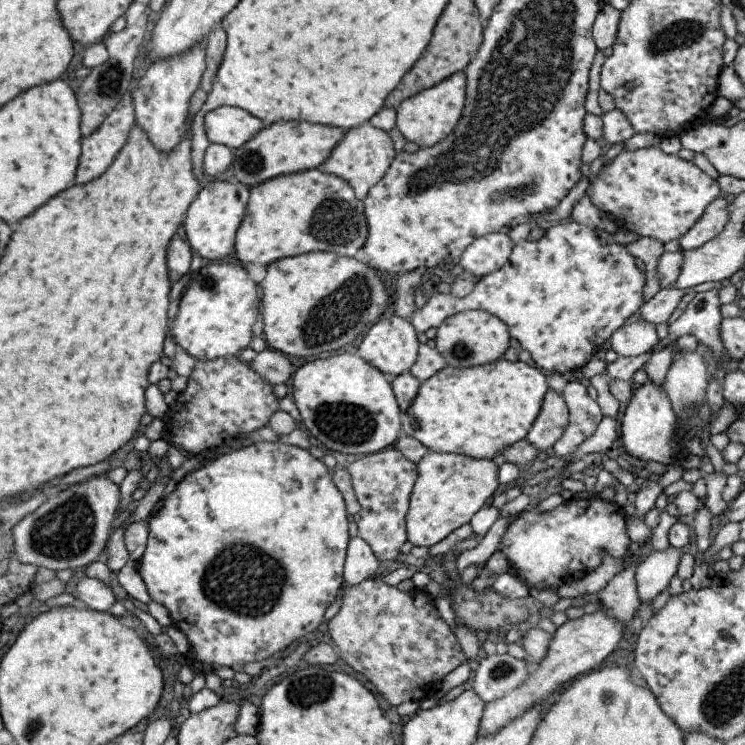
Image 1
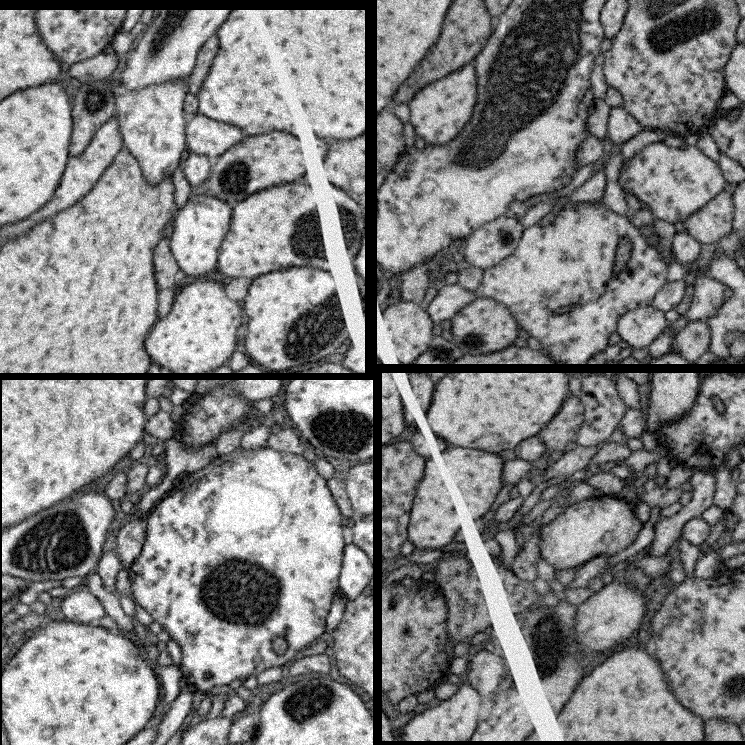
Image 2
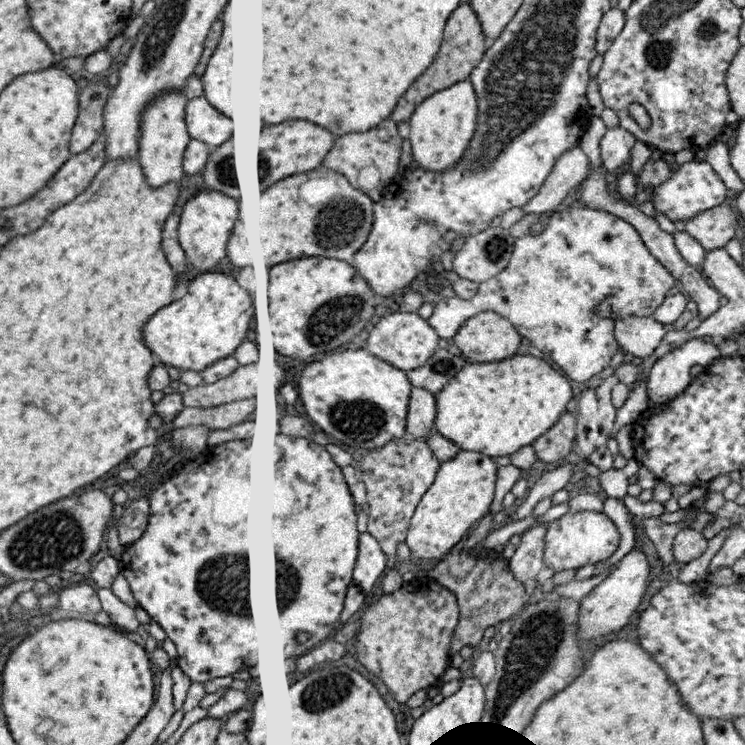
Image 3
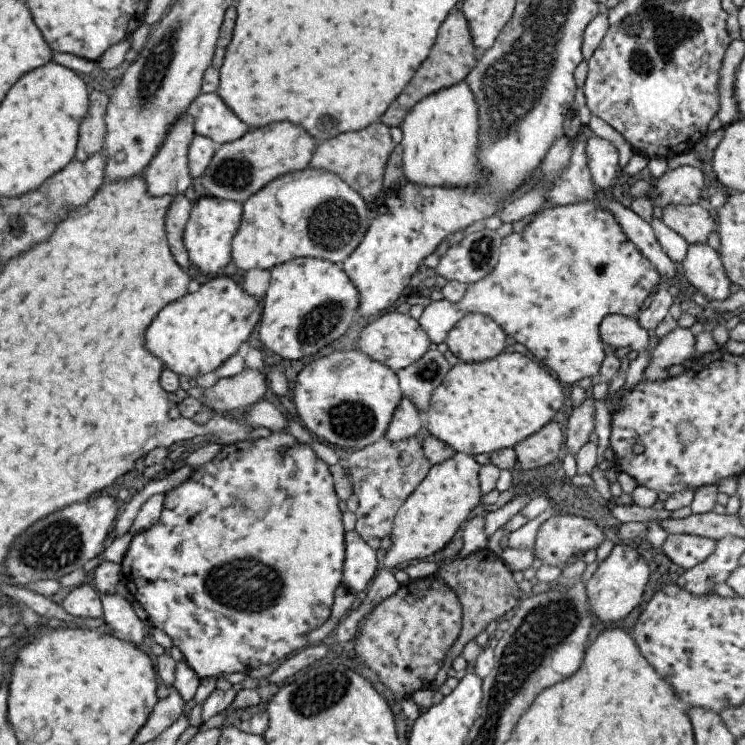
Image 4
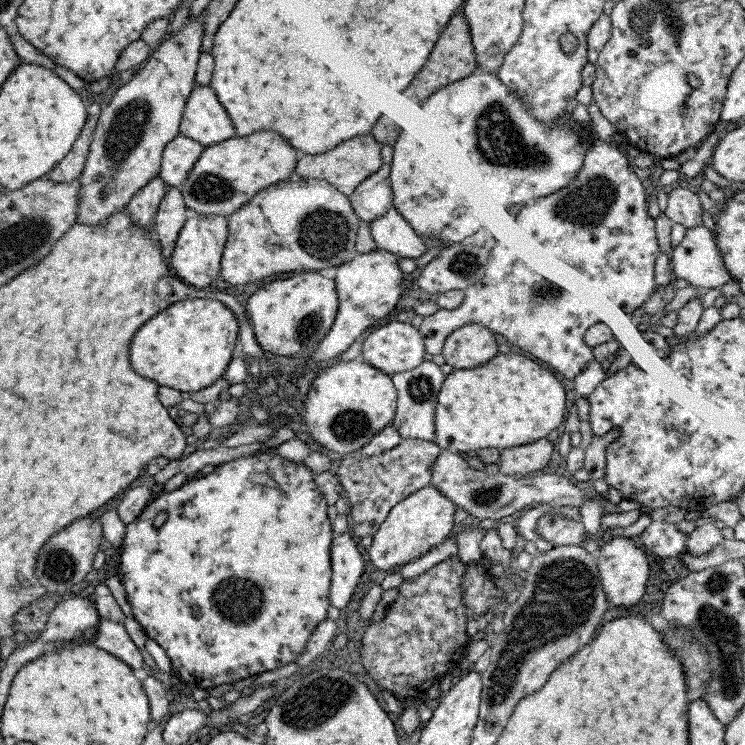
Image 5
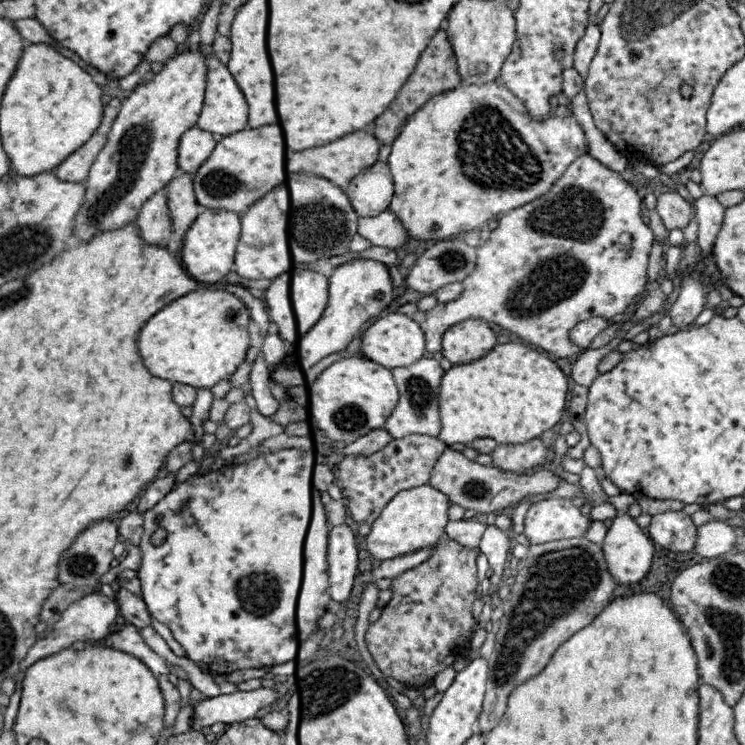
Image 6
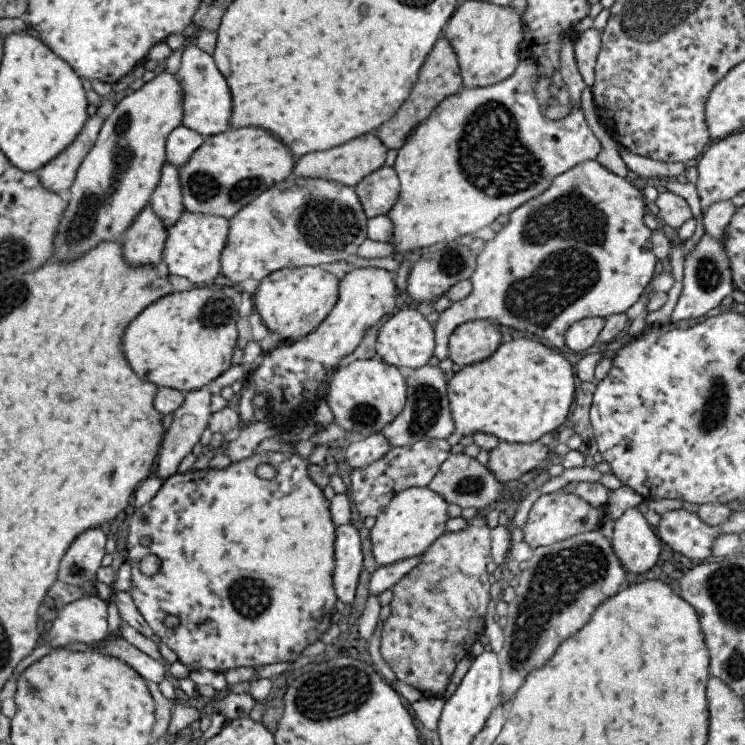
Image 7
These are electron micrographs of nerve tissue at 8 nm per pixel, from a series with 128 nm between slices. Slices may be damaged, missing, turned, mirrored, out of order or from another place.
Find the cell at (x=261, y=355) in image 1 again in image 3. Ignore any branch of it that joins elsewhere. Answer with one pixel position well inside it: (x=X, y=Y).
(x=248, y=380)

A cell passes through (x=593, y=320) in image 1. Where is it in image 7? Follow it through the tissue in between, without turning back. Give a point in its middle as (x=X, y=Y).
(x=580, y=250)

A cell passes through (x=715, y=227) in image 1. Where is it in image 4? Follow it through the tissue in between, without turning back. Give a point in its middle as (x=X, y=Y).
(x=689, y=220)

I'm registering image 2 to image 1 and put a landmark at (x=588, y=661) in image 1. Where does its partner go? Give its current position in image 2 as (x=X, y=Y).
(x=605, y=654)

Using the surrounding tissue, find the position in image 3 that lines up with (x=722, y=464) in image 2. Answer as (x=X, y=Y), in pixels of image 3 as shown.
(x=708, y=474)

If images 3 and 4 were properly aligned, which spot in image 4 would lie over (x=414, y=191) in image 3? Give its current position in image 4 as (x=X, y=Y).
(x=407, y=191)

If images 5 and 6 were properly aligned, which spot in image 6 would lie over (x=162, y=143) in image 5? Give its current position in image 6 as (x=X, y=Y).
(x=180, y=135)

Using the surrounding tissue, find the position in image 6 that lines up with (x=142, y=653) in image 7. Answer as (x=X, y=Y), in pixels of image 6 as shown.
(x=152, y=653)

